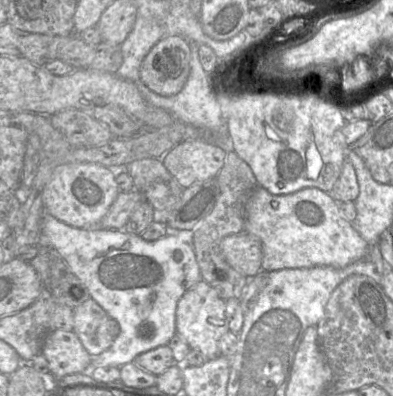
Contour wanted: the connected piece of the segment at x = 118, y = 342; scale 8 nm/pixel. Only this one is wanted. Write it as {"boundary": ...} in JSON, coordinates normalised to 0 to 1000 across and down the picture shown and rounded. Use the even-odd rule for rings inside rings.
{"boundary":[[[115,535],[107,591],[168,659],[183,689],[216,720],[229,750],[305,821],[305,841],[277,881],[234,902],[229,932],[265,924],[308,927],[379,884],[425,871],[448,841],[448,780],[466,742],[511,707],[511,687],[486,616],[450,596],[420,593],[394,609],[372,609],[356,593],[316,581],[262,576],[191,576]]]}

